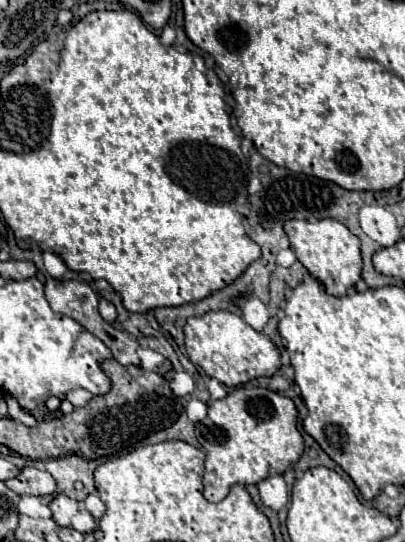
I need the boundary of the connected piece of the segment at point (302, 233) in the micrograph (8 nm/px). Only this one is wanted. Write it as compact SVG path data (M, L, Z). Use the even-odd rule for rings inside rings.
M291 219L285 223L285 233L289 237L291 249L295 251L297 259L303 263L303 267L325 283L327 291L335 297L343 297L349 287L353 287L361 279L361 241L339 221L335 219L323 219L317 223Z

